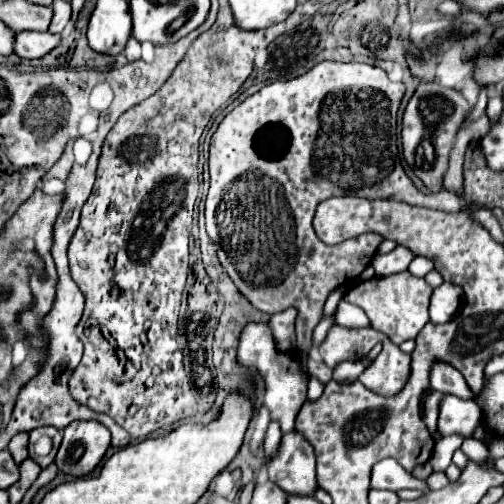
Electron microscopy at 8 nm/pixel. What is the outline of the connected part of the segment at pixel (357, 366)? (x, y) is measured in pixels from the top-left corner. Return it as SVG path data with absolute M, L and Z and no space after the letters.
M341 362L333 370L333 380L337 382L353 382L359 378L359 374L365 370L361 362Z

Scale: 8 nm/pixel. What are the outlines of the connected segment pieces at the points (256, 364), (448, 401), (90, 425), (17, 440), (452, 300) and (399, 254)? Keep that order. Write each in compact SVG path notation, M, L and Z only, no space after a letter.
M247 324L241 342L239 342L239 362L247 368L255 368L259 376L265 382L265 392L261 394L261 404L267 406L271 412L271 420L277 420L281 424L281 432L293 432L295 430L295 416L301 410L301 406L307 400L307 378L301 372L299 360L295 360L293 354L281 354L275 350L275 342L271 336L271 330L267 324Z
M443 396L439 412L439 434L451 436L459 434L471 438L481 422L481 408L475 400L461 400L455 396Z
M73 422L63 432L63 442L55 456L55 464L61 472L71 476L85 476L95 470L109 448L111 434L97 422Z
M17 434L11 438L9 442L9 452L13 456L13 460L17 464L21 464L25 458L29 458L29 452L27 452L27 444L29 444L29 434Z
M443 282L439 288L435 288L431 296L431 306L429 306L431 322L433 324L449 322L461 304L461 296L463 296L463 290L457 284Z
M397 246L393 252L389 254L377 254L371 262L371 266L375 268L377 276L389 276L389 274L397 274L407 270L407 266L411 264L411 260L415 258L415 254L405 248L405 246Z

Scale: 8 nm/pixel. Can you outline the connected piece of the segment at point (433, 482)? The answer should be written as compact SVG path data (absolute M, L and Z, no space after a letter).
M433 472L425 482L427 482L429 490L441 490L441 488L445 488L449 484L449 480L447 480L447 476L443 472Z

